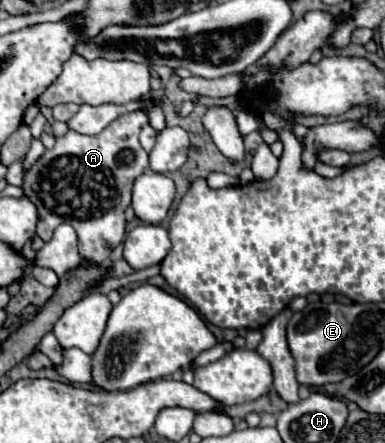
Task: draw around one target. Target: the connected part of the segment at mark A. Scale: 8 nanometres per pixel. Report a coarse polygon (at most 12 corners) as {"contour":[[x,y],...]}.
{"contour":[[146,112],[70,130],[26,172],[44,242],[58,224],[108,264],[150,168]]}

